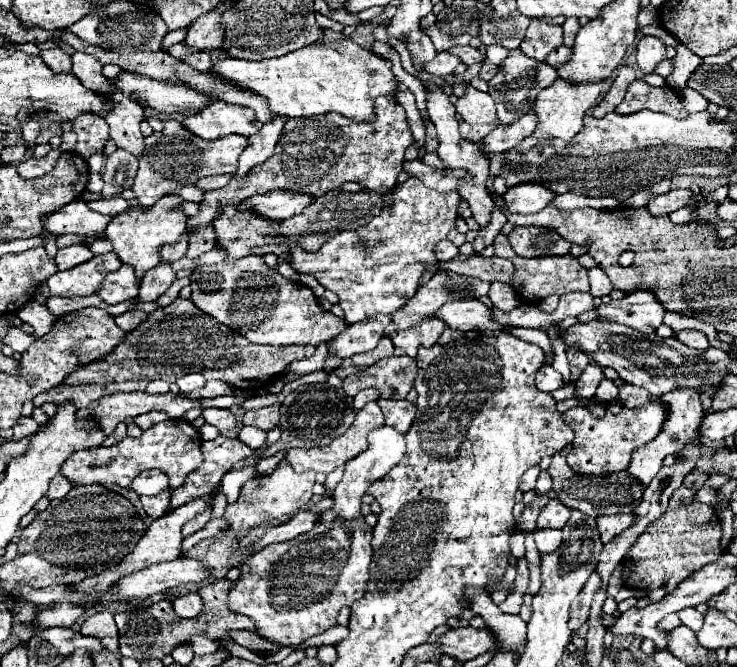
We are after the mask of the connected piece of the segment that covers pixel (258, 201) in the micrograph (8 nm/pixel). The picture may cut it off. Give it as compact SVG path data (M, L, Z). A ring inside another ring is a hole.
M274 190L270 194L256 194L244 200L242 208L254 208L260 216L274 218L274 220L286 220L296 214L302 214L304 208L308 208L314 202L314 196L310 194L298 194L290 190Z

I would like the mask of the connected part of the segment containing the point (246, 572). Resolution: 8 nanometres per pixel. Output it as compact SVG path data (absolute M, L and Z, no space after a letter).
M390 426L372 430L368 434L368 448L344 466L344 476L340 484L334 488L334 506L322 512L322 522L318 522L314 530L290 542L270 544L264 550L252 554L248 560L244 560L242 576L238 578L236 586L230 590L228 606L234 612L254 618L260 636L280 646L302 644L306 638L322 634L330 626L336 626L336 616L340 608L360 600L362 594L366 592L366 584L370 578L368 566L372 562L372 544L370 544L372 528L364 522L364 516L360 514L360 504L362 504L360 498L366 494L372 482L382 478L392 466L396 466L398 460L402 460L404 452L406 452L404 436L398 434L398 430Z

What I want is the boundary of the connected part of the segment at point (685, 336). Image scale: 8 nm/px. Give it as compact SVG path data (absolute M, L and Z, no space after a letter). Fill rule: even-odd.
M682 330L682 332L676 334L676 338L678 338L682 344L686 344L686 346L690 346L690 348L696 348L696 350L708 350L708 348L710 348L708 338L706 338L702 332L698 332L698 330Z

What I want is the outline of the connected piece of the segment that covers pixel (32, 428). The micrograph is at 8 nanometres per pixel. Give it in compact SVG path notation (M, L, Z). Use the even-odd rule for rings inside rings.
M18 418L18 422L14 424L14 440L22 440L22 438L28 438L32 434L38 432L38 424L32 420L32 418Z

